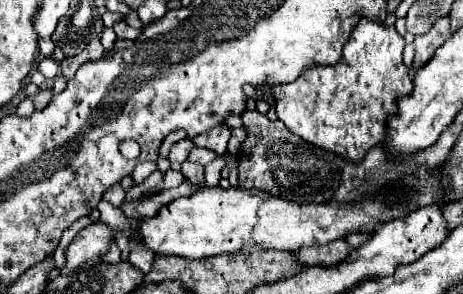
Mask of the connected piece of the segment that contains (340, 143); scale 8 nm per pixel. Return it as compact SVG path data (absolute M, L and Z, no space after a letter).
M363 17L353 29L351 39L347 41L337 65L311 67L297 81L273 87L277 117L291 133L303 137L303 141L319 145L321 149L341 155L347 161L359 163L371 147L379 145L385 139L387 119L389 115L397 113L397 99L409 95L413 89L409 69L403 65L403 47L405 39L395 31L395 27L383 27L383 23Z

